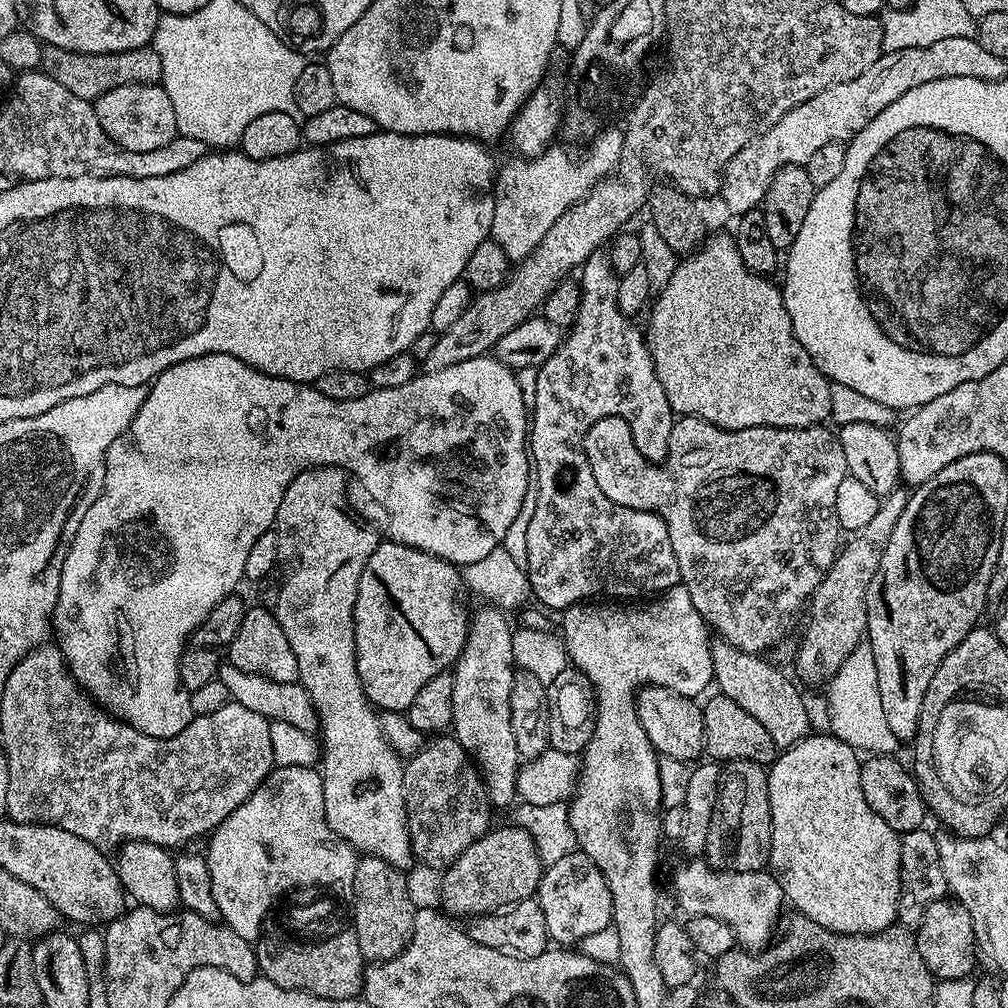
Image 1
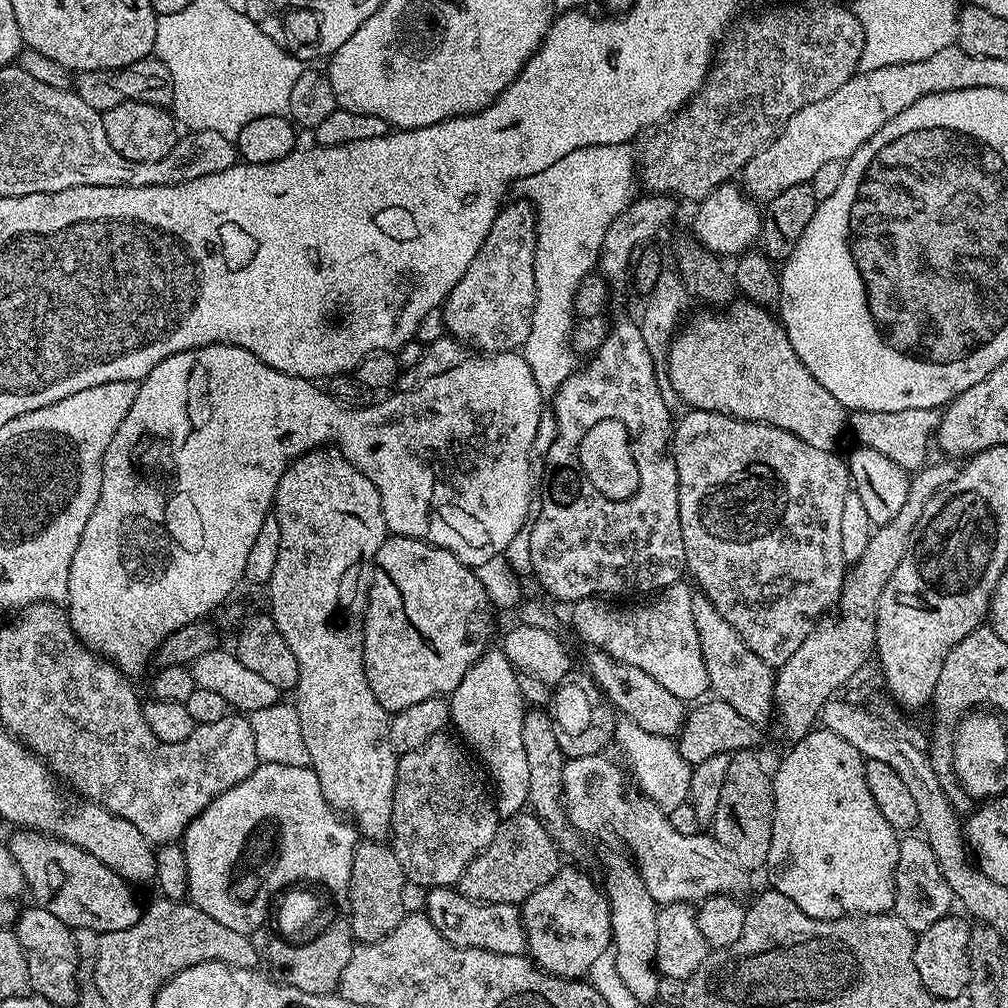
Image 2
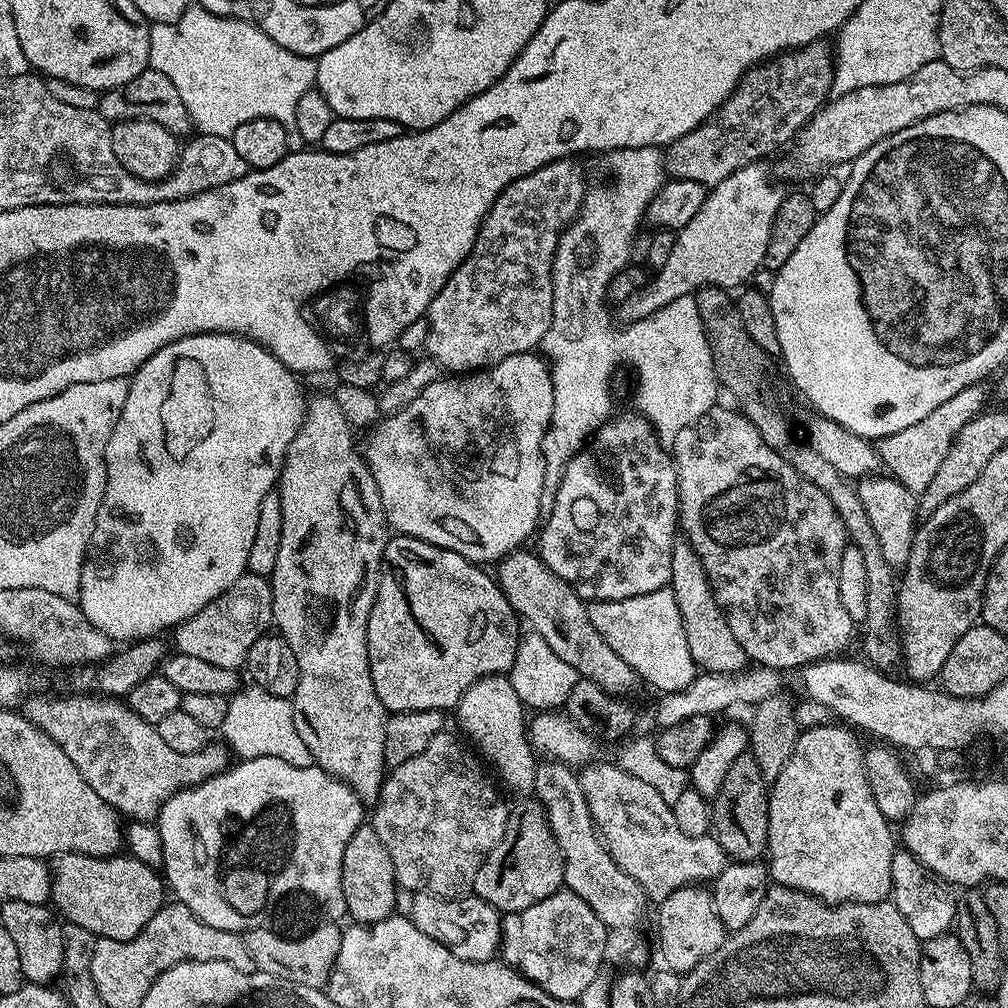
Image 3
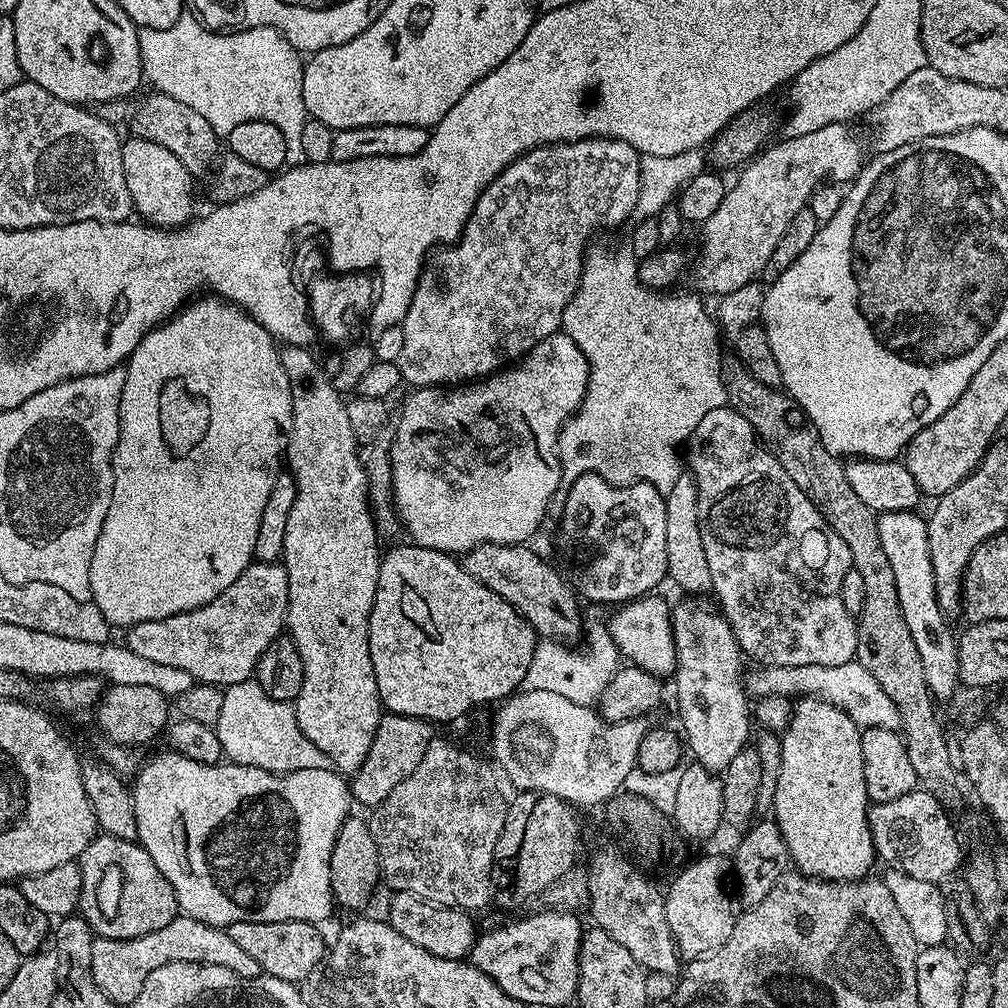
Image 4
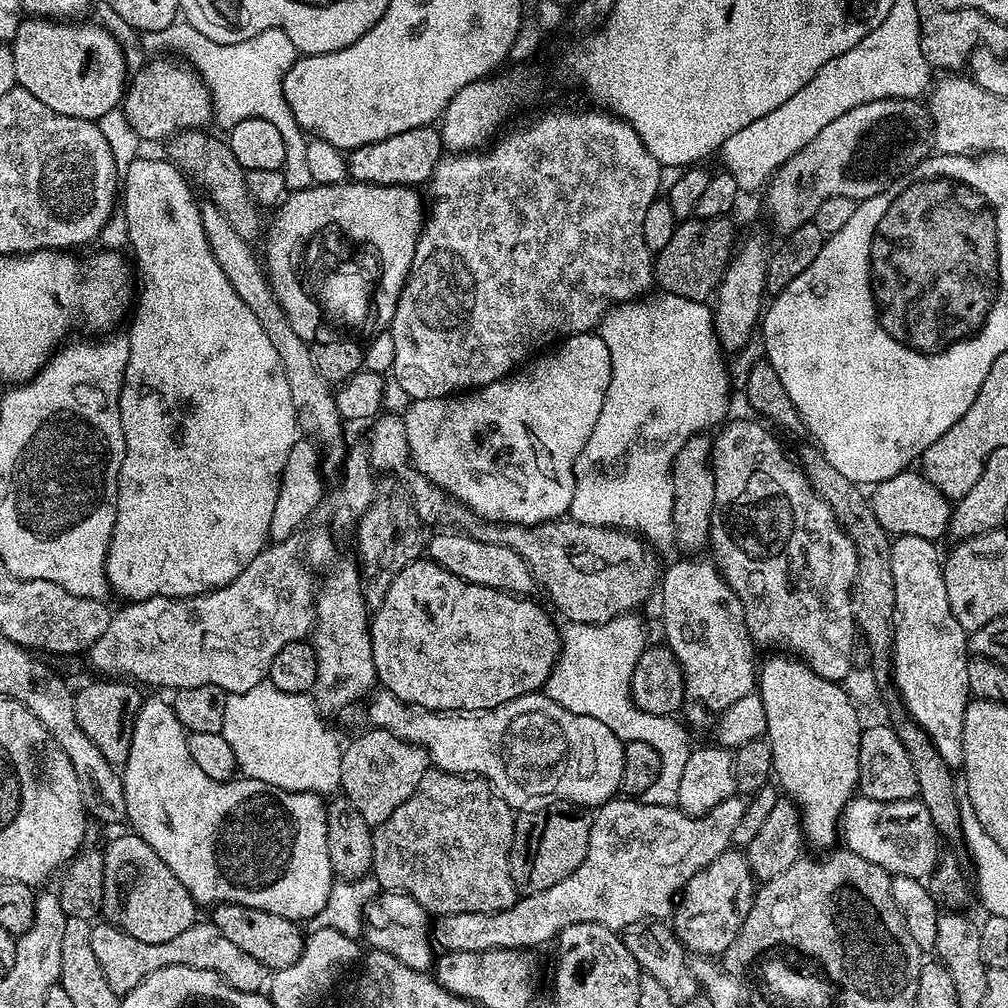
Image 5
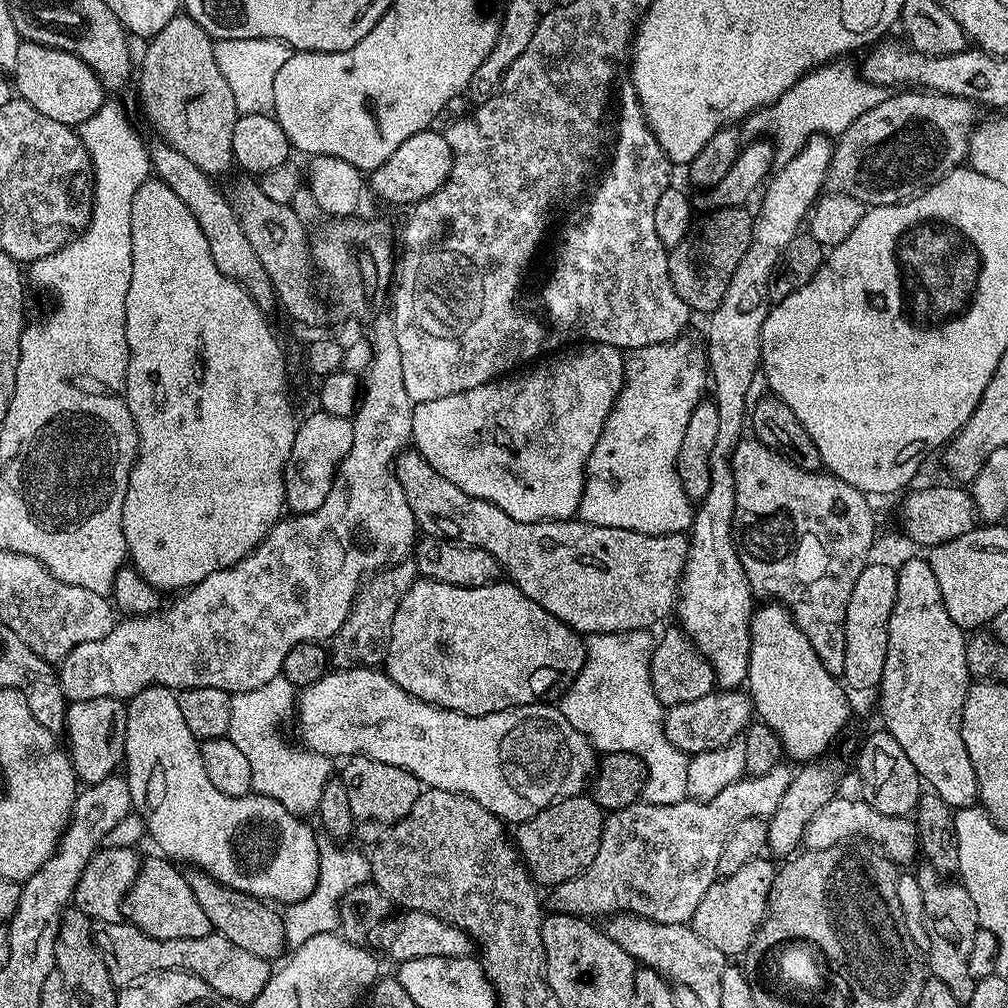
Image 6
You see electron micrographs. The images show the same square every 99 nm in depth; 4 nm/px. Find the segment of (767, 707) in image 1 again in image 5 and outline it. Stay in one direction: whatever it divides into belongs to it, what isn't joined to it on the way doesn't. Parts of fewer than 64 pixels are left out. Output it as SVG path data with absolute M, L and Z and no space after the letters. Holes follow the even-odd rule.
M708 434L691 436L678 450L672 463L672 485L674 486L674 534L676 535L675 547L681 548L684 554L700 554L709 547L708 535L712 525L712 507L714 506L714 470L712 469L712 441Z

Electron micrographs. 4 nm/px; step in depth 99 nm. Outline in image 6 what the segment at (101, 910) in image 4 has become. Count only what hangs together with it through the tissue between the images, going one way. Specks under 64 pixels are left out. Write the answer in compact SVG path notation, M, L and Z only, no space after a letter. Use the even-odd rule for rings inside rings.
M167 858L144 860L132 889L124 900L126 916L131 923L143 930L150 938L206 938L213 935L210 918L198 906L194 890L190 890L187 875L173 861Z

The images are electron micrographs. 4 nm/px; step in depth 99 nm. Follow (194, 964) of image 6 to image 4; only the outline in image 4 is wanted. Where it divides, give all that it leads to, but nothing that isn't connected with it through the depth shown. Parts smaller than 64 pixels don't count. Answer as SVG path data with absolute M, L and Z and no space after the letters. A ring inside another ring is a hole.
M178 914L170 926L162 926L162 930L154 930L150 934L142 934L133 940L105 940L96 938L92 941L90 966L94 974L94 982L98 982L98 990L110 998L117 1006L126 1006L142 994L142 986L158 966L166 966L170 962L194 962L195 964L213 964L226 966L226 970L234 970L242 978L254 978L261 975L258 962L241 950L230 938L227 930L215 928L206 922L198 922L194 918Z

